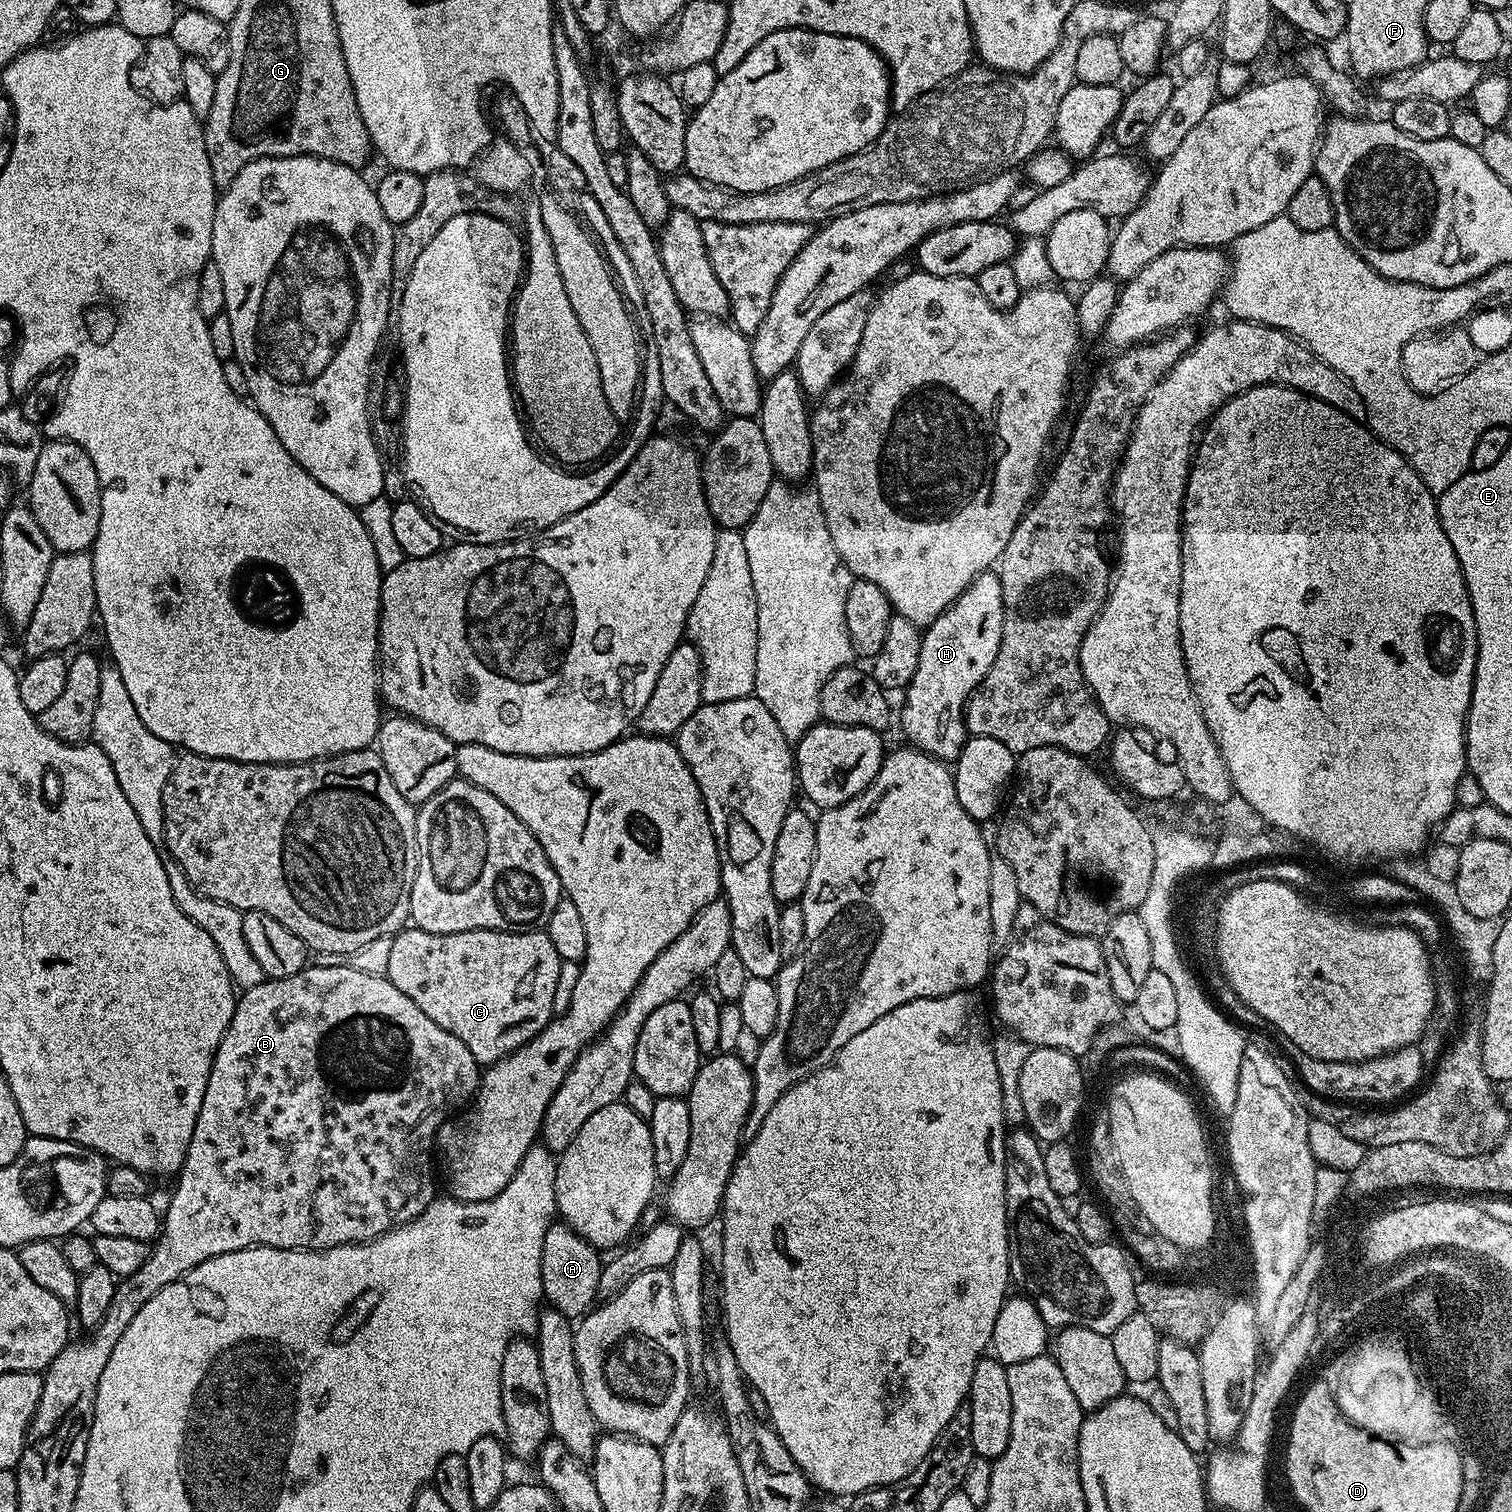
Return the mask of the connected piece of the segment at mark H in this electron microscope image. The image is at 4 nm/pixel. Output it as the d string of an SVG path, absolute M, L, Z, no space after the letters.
M989 570L976 576L967 590L933 624L923 629L918 670L914 670L914 678L903 693L904 709L898 712L911 747L936 760L958 760L966 741L964 710L972 693L994 666L994 658L998 658L1003 625L1002 582L995 571Z

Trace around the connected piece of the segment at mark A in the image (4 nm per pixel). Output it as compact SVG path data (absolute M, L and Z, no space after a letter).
M554 1222L546 1230L546 1242L542 1242L542 1286L544 1287L544 1300L555 1311L569 1318L580 1318L597 1303L598 1278L602 1267L601 1253L590 1241L584 1240L572 1229L569 1224Z

